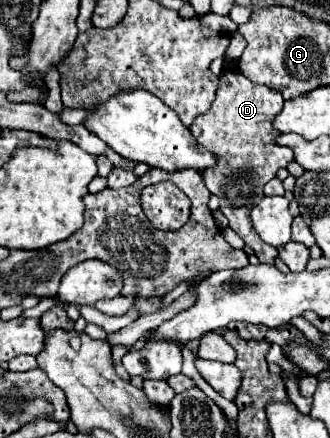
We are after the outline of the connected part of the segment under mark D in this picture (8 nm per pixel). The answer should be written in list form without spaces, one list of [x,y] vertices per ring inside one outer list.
[[[227,68],[219,76],[217,98],[211,110],[205,116],[199,116],[189,126],[195,140],[217,158],[217,164],[213,168],[203,170],[205,186],[211,194],[223,200],[219,210],[227,216],[229,226],[245,240],[245,244],[255,250],[263,264],[273,264],[277,250],[257,236],[249,214],[253,210],[253,204],[259,204],[259,200],[263,198],[263,186],[271,178],[275,178],[279,168],[285,168],[293,160],[291,148],[275,144],[275,136],[279,136],[279,132],[273,128],[273,118],[281,112],[281,108],[281,92],[267,86],[257,86],[241,72]]]

